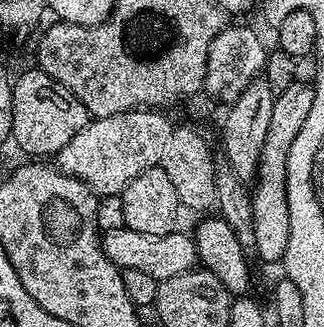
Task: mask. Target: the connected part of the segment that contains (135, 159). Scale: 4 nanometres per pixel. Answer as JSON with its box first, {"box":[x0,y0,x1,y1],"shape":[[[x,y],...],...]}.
{"box":[55,108,174,196],"shape":[[[142,108],[93,118],[55,155],[59,169],[86,182],[99,196],[120,194],[139,172],[160,166],[166,141],[174,127],[174,123],[161,114],[164,113],[153,108]]]}

